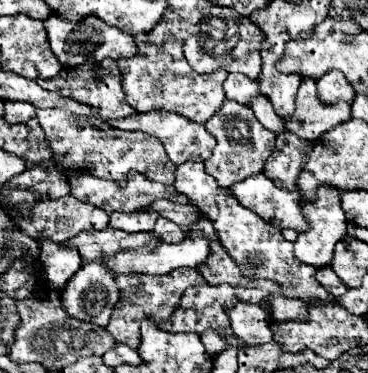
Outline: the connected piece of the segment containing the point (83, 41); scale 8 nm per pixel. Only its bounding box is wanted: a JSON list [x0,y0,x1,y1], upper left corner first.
[45,16,135,66]

